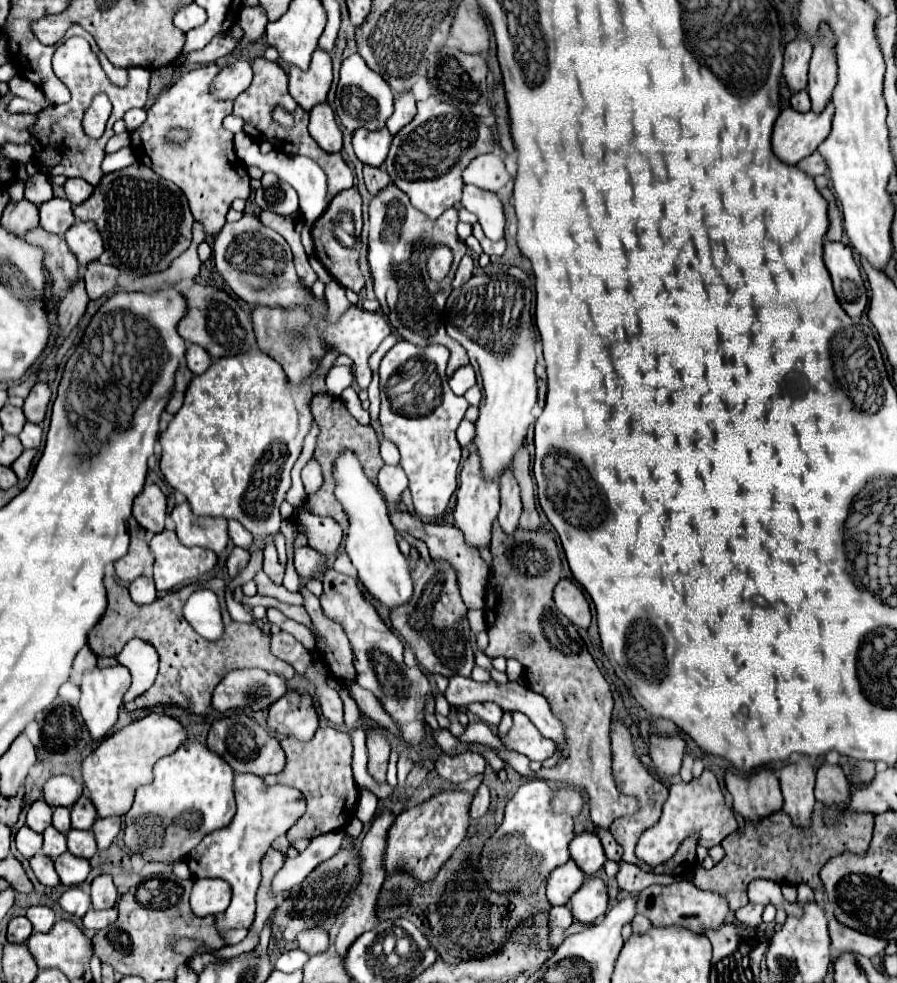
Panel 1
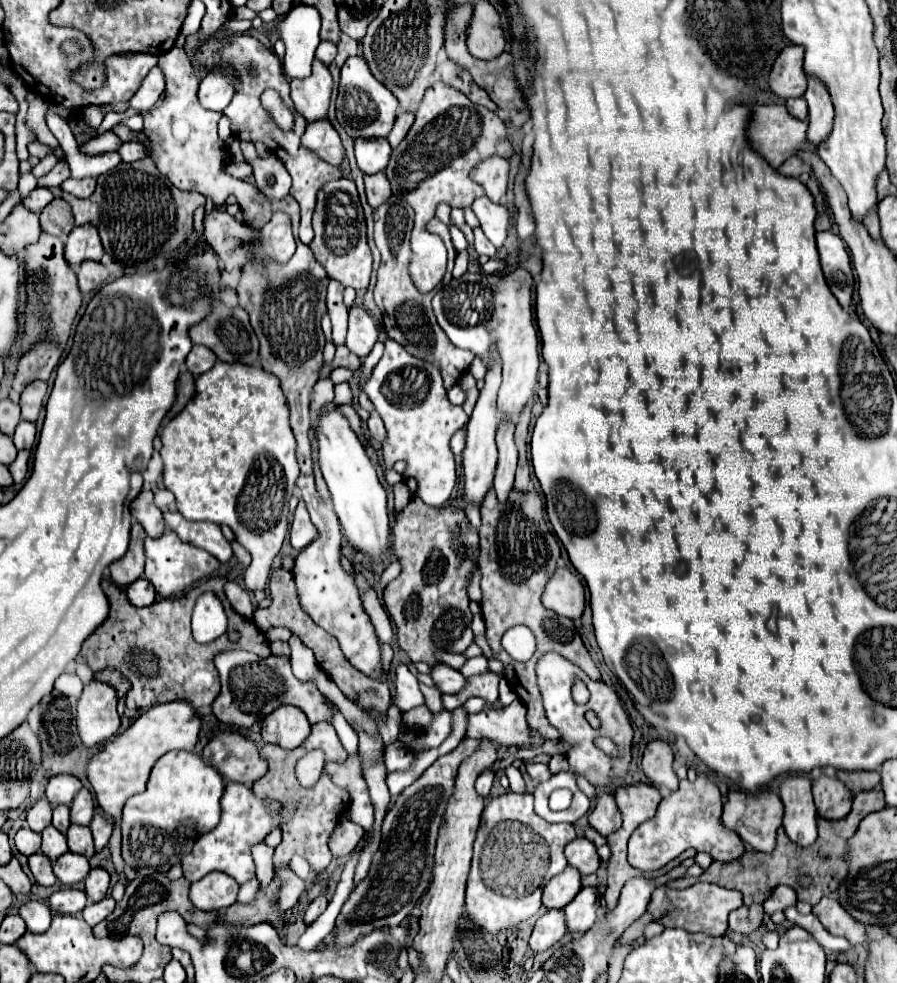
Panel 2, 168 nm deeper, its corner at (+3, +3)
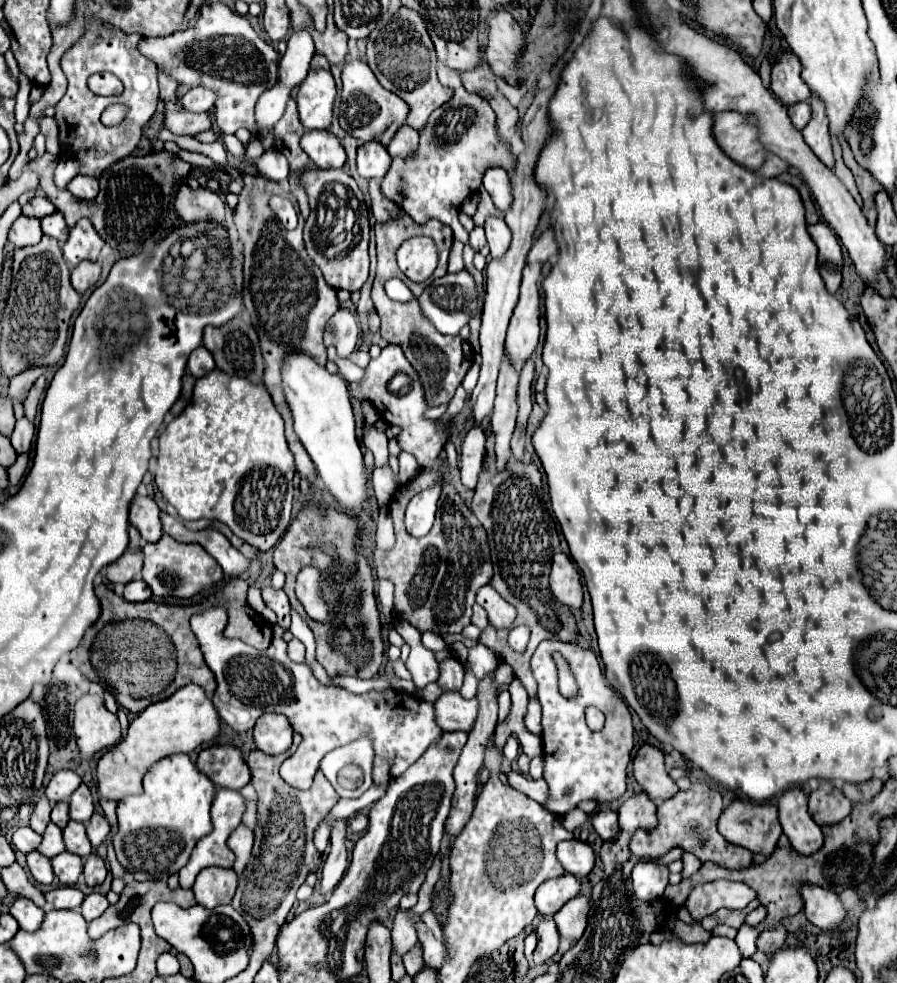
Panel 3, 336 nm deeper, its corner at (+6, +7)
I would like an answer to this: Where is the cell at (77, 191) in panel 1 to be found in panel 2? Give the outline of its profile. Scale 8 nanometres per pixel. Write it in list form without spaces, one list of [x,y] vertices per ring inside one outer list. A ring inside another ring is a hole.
[[[67,179],[61,189],[73,193],[75,197],[91,197],[95,191],[95,179]]]

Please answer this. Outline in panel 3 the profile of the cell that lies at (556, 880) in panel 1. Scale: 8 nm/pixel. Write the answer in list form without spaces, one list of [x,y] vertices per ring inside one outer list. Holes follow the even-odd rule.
[[[564,873],[558,879],[548,879],[536,891],[536,909],[542,915],[554,915],[568,899],[576,897],[578,893],[580,881],[570,873]]]

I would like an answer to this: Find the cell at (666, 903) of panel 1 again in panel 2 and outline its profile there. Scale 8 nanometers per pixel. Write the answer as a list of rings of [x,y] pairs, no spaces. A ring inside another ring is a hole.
[[[695,883],[687,889],[671,889],[671,887],[663,885],[663,887],[655,889],[655,893],[651,897],[649,913],[663,927],[681,927],[681,929],[687,929],[693,933],[699,931],[699,933],[719,937],[719,935],[727,933],[727,915],[733,909],[739,909],[741,905],[743,905],[743,895],[739,891],[723,889],[713,883]],[[671,915],[673,915],[673,919],[671,919]]]

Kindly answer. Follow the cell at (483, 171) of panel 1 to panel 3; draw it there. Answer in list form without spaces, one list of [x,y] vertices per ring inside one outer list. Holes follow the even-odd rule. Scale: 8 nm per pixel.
[[[492,167],[486,169],[484,179],[482,179],[486,191],[490,193],[494,205],[504,211],[510,203],[512,203],[512,193],[510,193],[510,177],[508,171],[504,171],[502,167]]]

